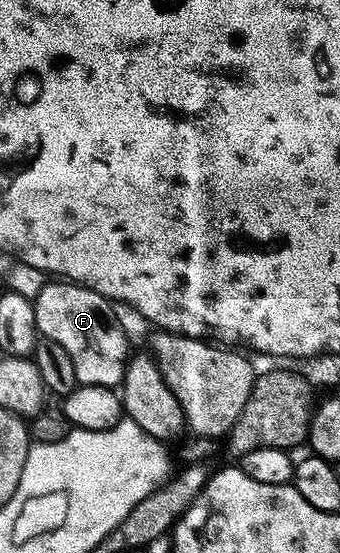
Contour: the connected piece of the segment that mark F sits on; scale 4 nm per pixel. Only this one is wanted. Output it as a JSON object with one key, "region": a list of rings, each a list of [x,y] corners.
{"region":[[[49,280],[43,292],[32,299],[32,303],[38,335],[42,339],[55,340],[55,344],[60,344],[67,356],[71,356],[71,364],[75,364],[75,376],[80,385],[120,387],[131,349],[125,339],[124,328],[113,315],[114,307],[108,298],[75,282]]]}

